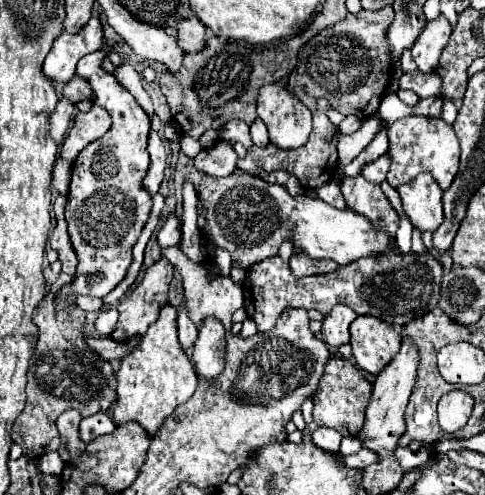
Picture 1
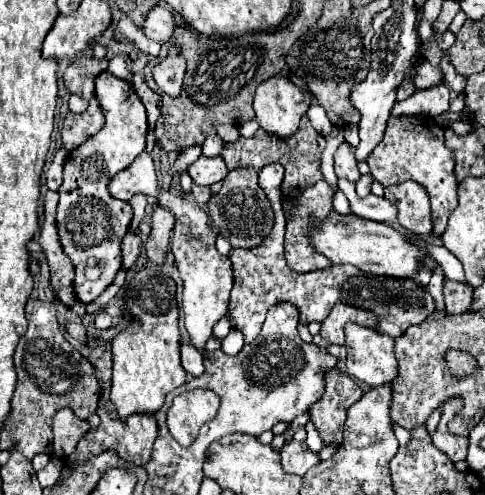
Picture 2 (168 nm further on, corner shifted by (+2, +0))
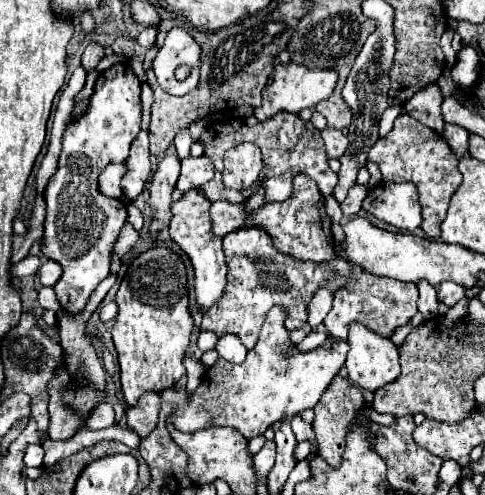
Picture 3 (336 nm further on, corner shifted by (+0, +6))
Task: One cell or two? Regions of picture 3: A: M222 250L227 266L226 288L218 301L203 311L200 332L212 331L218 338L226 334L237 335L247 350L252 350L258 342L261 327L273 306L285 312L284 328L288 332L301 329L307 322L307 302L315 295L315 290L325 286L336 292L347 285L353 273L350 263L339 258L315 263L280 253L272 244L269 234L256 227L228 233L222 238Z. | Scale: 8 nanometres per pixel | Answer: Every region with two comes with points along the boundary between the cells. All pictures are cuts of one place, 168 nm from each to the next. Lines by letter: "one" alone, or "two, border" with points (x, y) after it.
A: one

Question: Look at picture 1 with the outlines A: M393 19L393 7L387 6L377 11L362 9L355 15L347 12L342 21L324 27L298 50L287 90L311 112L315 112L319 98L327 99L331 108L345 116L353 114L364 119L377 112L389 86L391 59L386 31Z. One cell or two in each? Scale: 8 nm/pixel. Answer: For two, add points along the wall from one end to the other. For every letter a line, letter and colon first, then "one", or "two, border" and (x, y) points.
A: one

